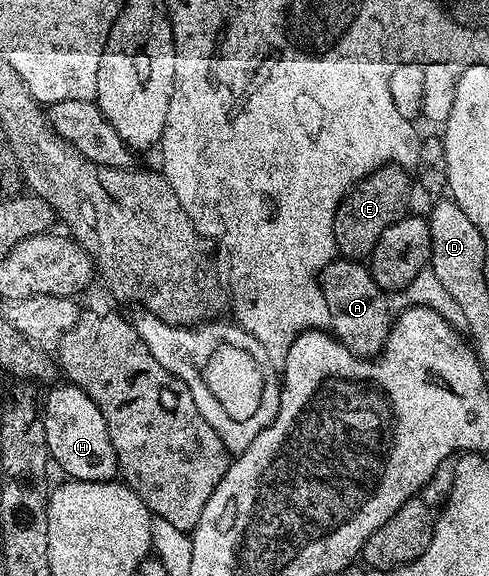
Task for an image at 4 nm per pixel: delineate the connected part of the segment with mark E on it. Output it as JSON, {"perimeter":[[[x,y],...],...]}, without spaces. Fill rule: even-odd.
{"perimeter":[[[388,163],[385,167],[376,169],[368,177],[364,177],[342,199],[342,204],[336,209],[334,218],[334,236],[338,246],[337,254],[343,259],[365,260],[376,249],[376,241],[380,241],[380,233],[388,229],[396,221],[400,221],[407,214],[410,203],[410,183],[412,187],[412,175],[407,168],[398,167],[395,163]]]}

